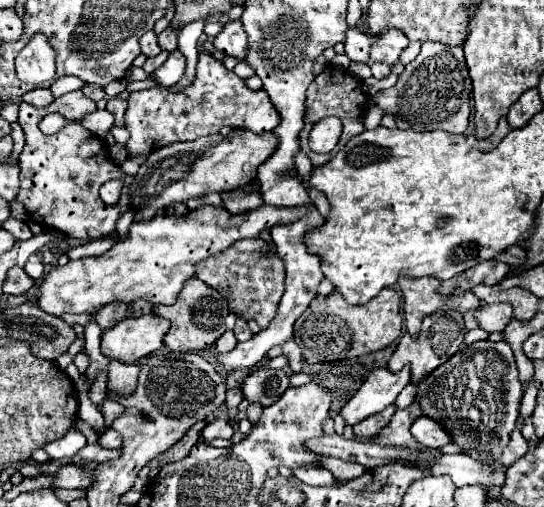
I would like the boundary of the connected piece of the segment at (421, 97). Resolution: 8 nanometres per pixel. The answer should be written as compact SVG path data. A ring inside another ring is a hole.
M423 43L415 61L405 65L397 83L391 89L379 91L375 103L387 115L393 115L399 129L413 131L449 131L465 133L469 125L469 95L471 77L467 73L463 47Z

